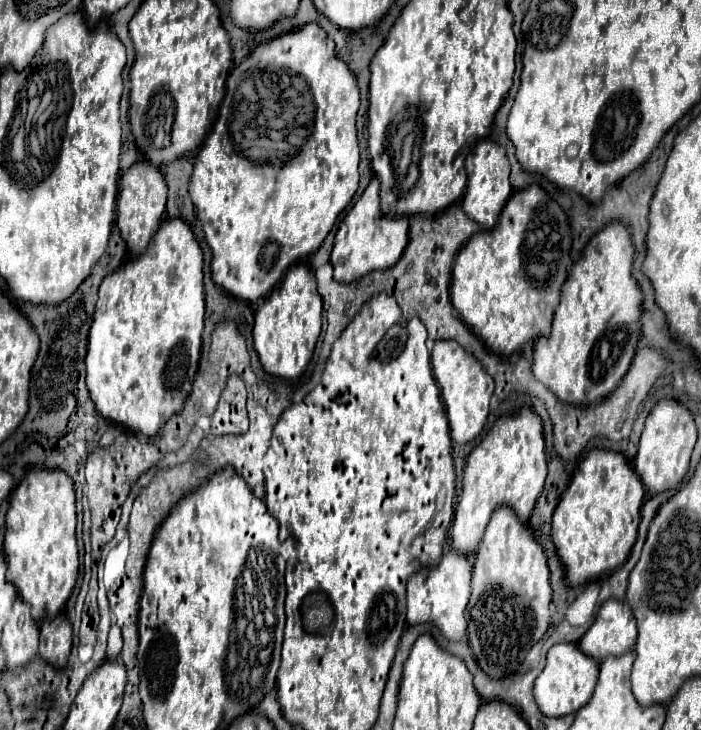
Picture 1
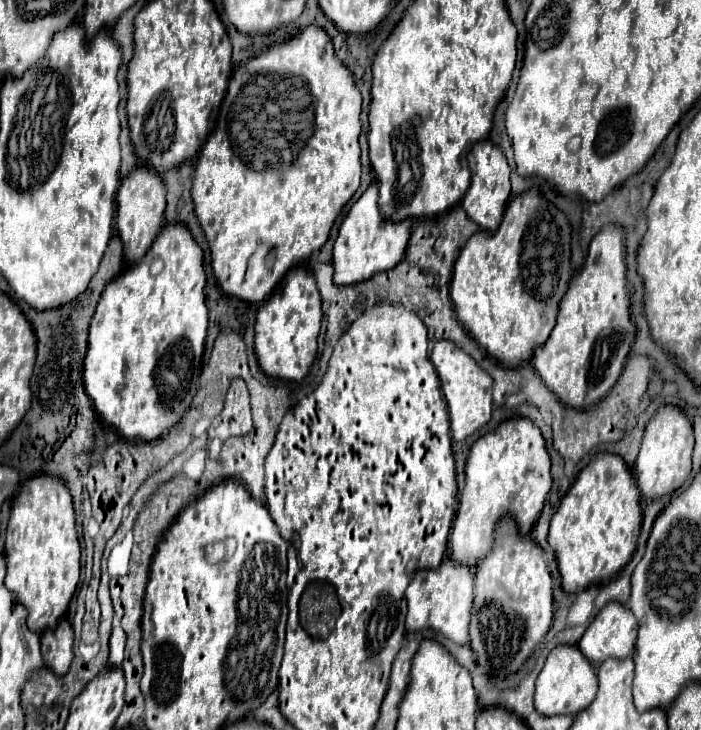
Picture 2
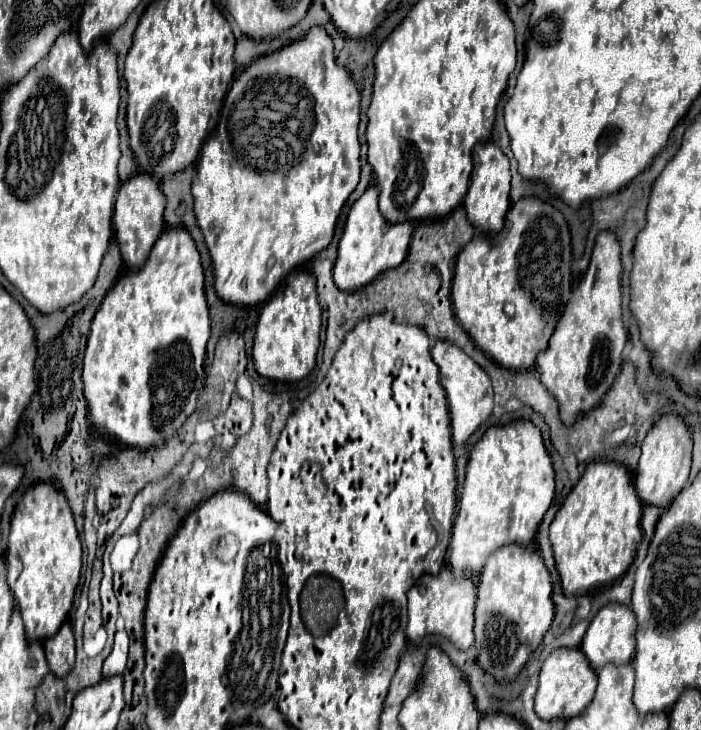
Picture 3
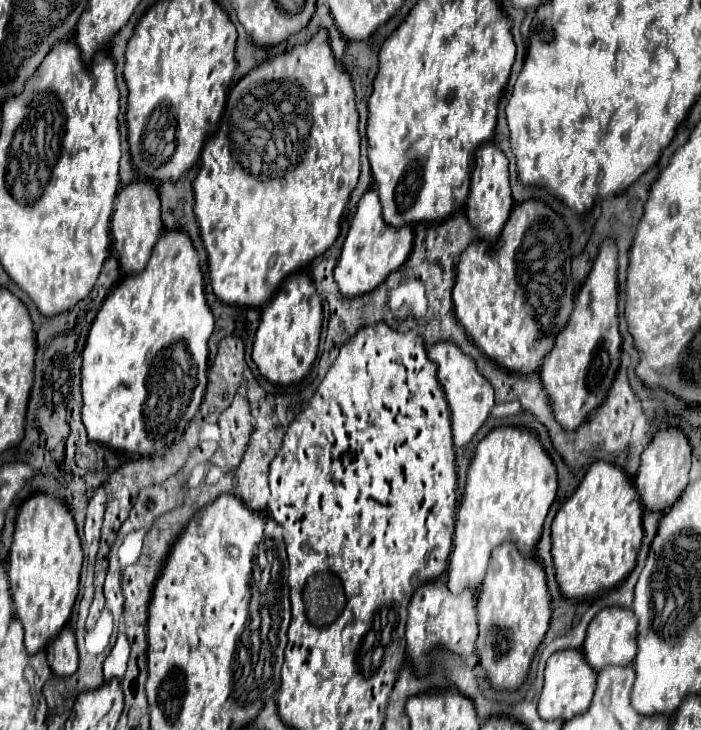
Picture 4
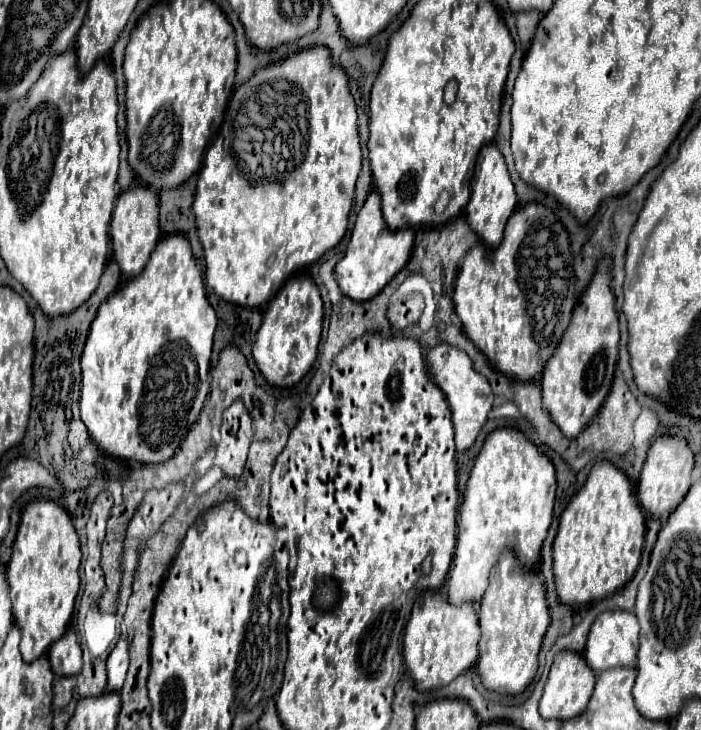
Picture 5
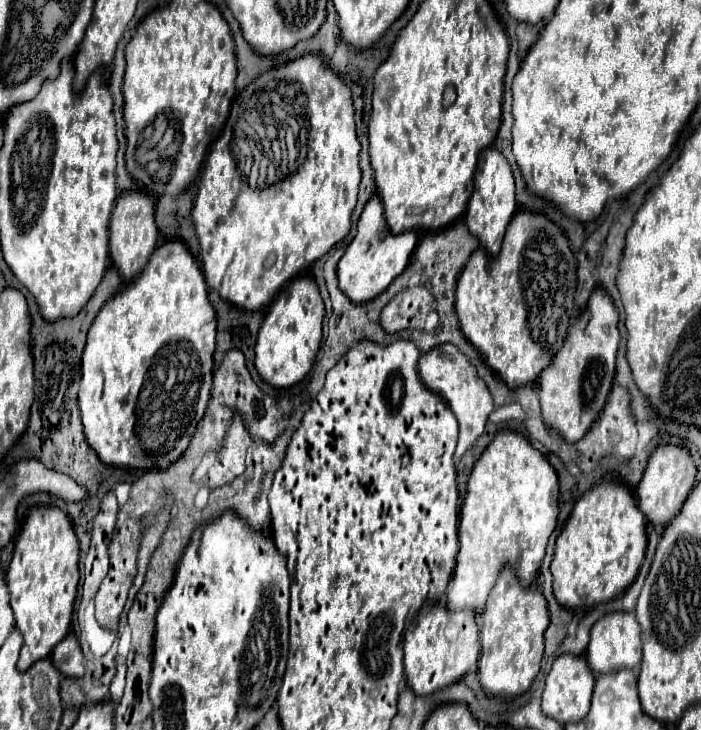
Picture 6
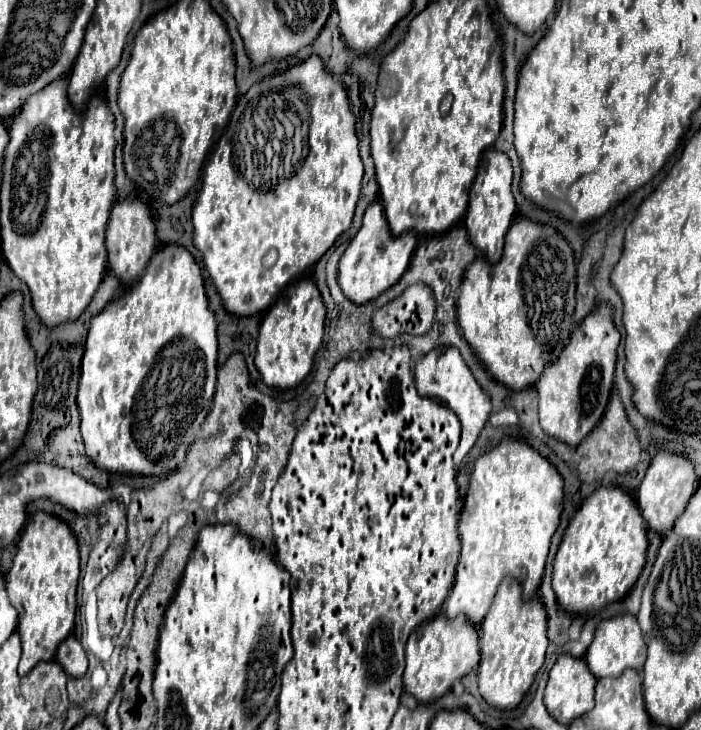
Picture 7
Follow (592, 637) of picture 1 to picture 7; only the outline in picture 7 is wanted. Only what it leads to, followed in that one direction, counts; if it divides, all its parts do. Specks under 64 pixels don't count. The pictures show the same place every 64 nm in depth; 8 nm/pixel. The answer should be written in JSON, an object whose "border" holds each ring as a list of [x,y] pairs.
{"border":[[[622,614],[622,616],[614,616],[610,620],[600,622],[584,660],[596,678],[604,678],[604,676],[616,678],[626,668],[640,670],[646,662],[646,642],[642,638],[642,630],[638,626],[638,620],[632,614]]]}

